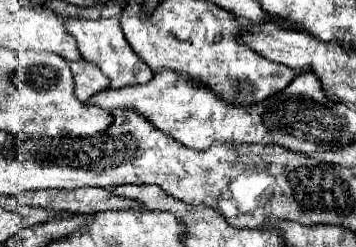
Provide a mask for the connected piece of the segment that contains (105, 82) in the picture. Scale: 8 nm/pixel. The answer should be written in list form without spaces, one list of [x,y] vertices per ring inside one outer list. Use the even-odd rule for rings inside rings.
[[[74,61],[70,63],[74,83],[76,83],[76,97],[80,101],[86,101],[88,97],[96,95],[98,91],[104,91],[110,87],[110,79],[92,63],[88,61]]]

